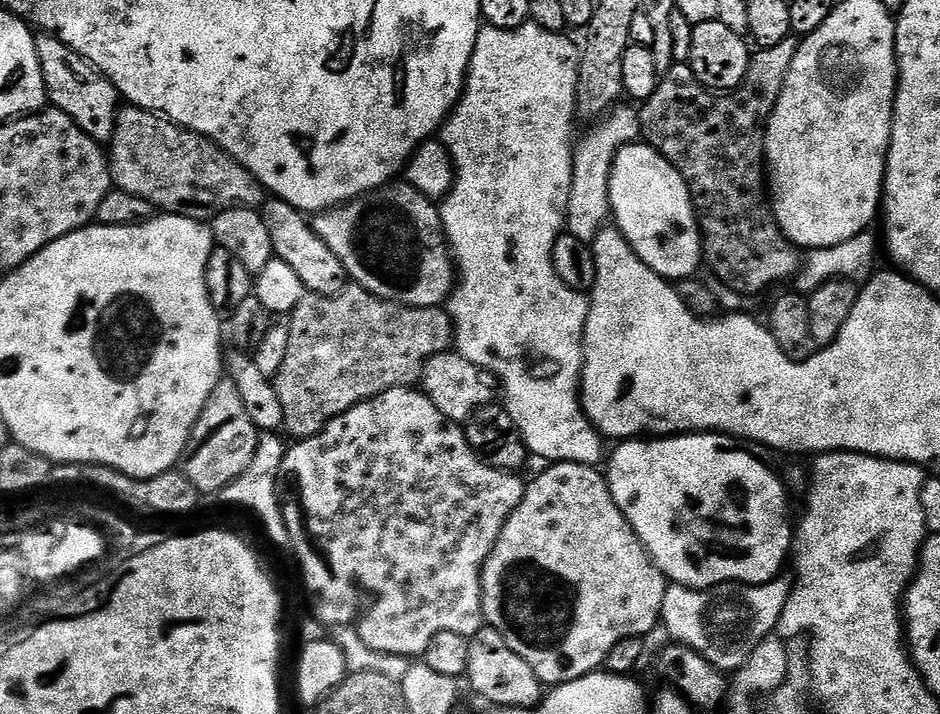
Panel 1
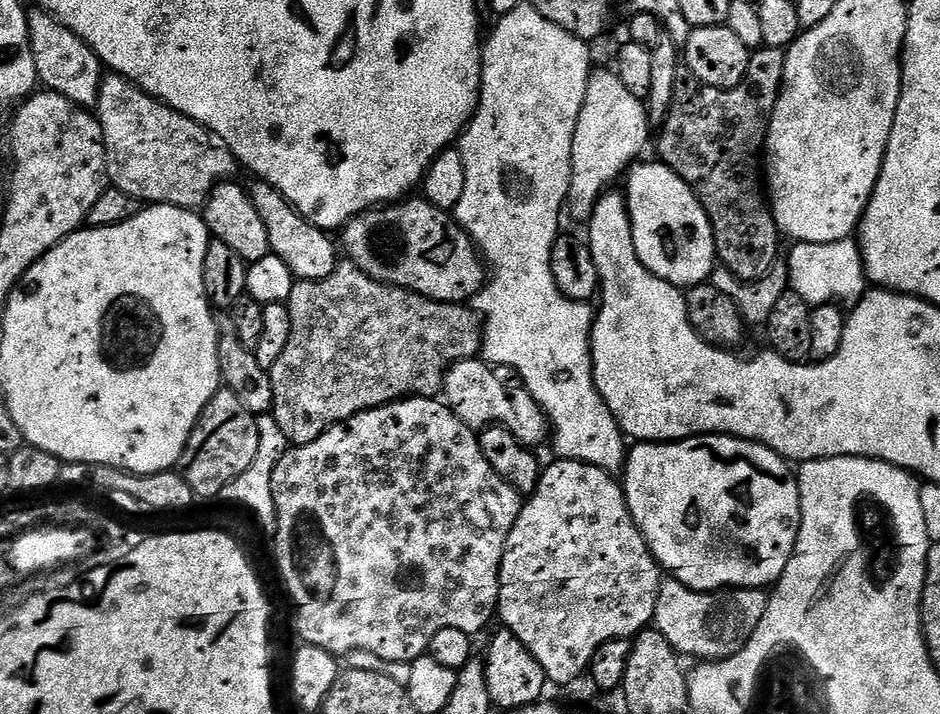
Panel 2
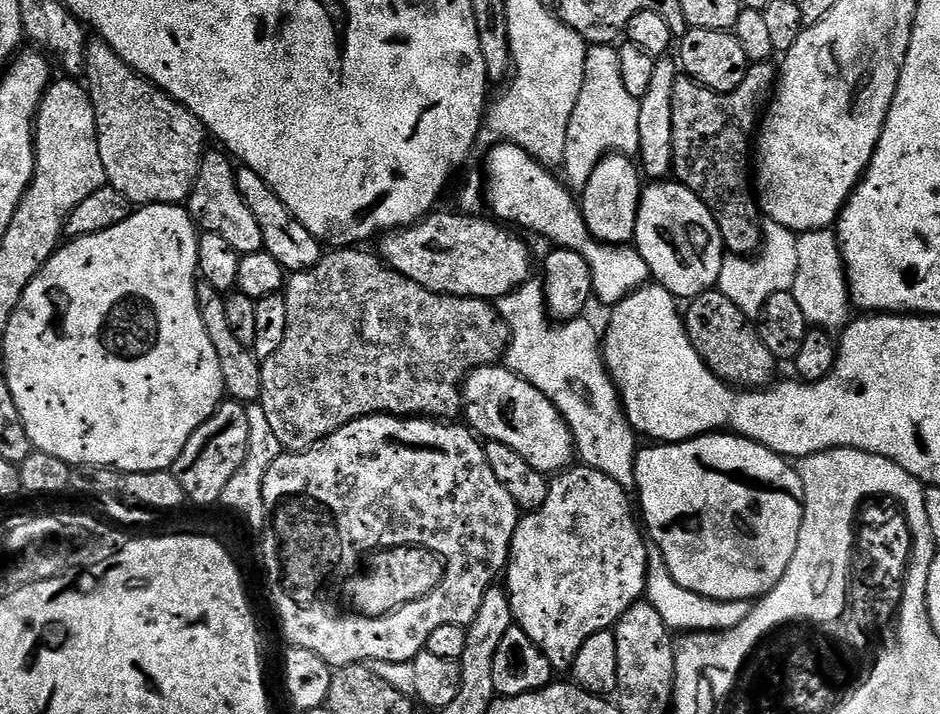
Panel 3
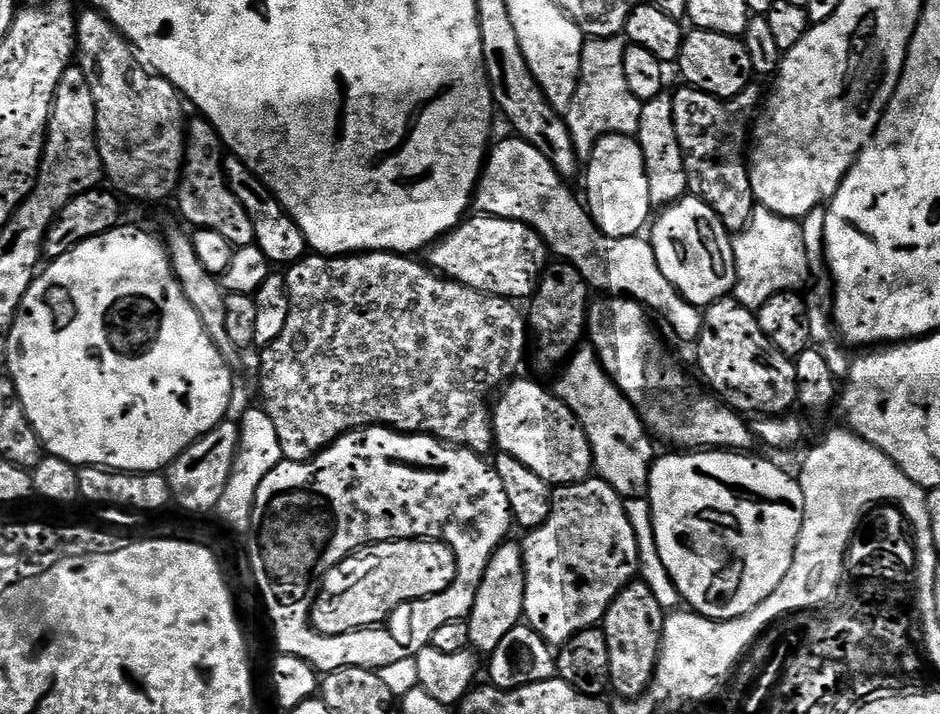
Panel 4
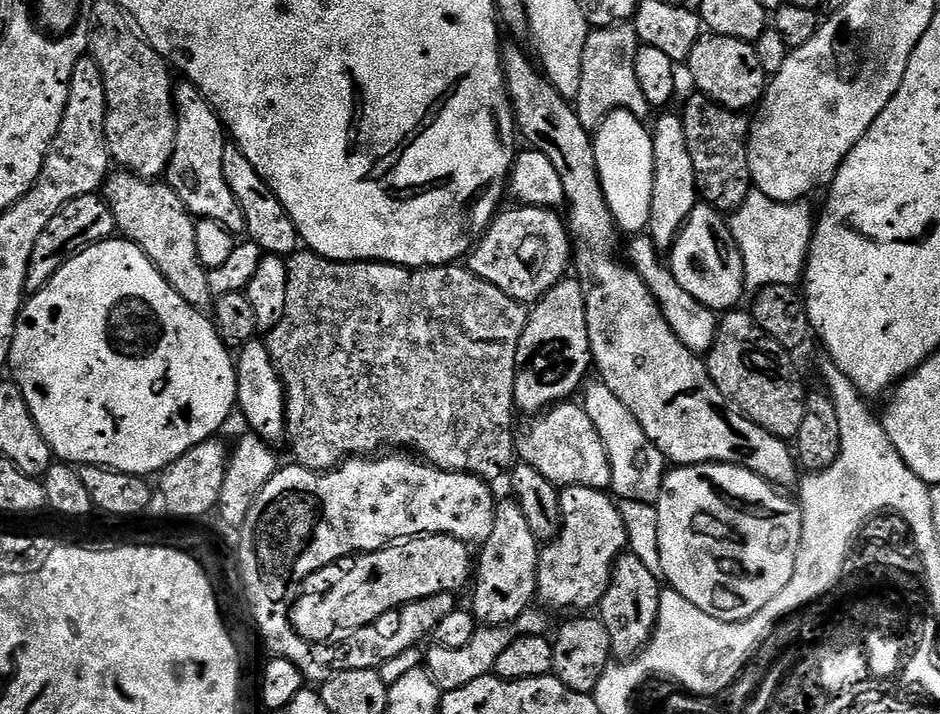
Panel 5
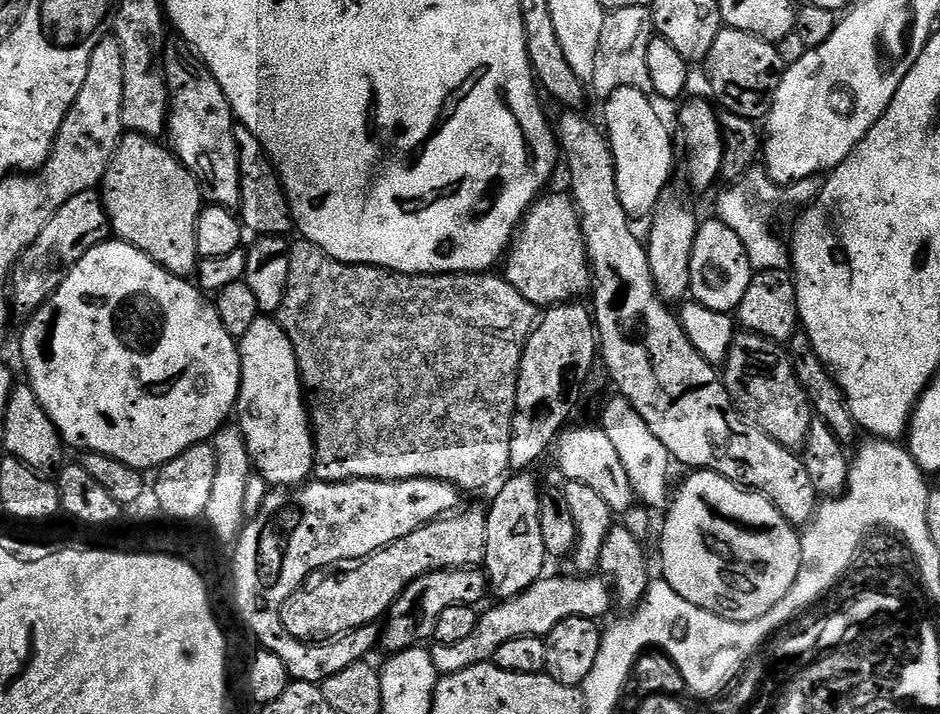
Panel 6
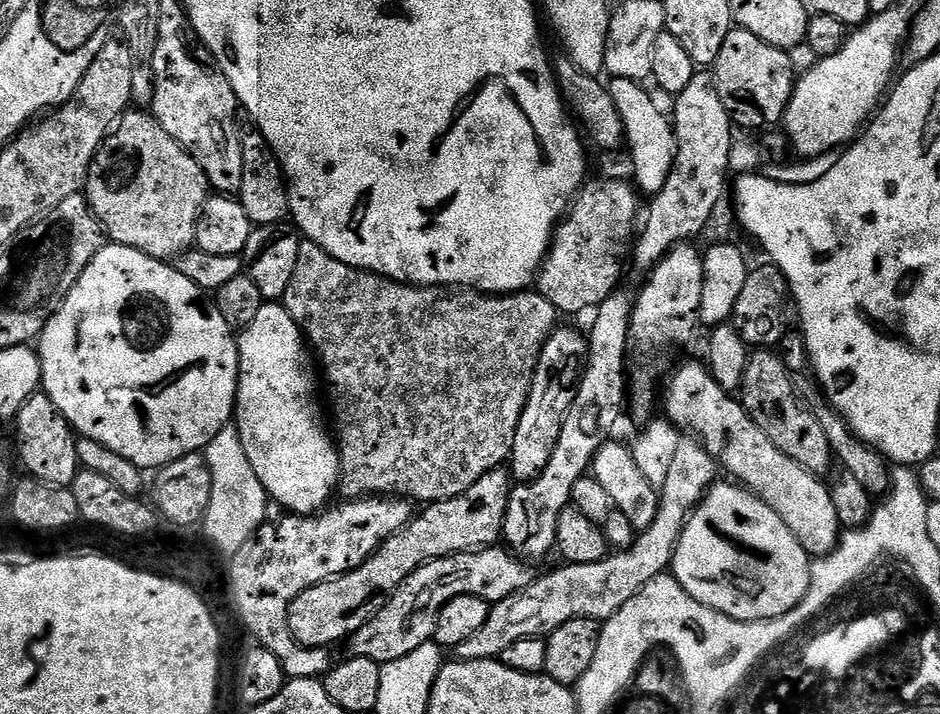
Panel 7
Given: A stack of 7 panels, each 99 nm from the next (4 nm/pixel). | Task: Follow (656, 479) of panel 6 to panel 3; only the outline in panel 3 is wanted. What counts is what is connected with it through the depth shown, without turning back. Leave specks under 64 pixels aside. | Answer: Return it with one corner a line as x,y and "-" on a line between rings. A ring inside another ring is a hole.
529,278
521,288
501,298
498,307
500,316
508,321
510,329
506,353
507,367
519,372
525,380
530,381
538,390
542,390
542,394
546,394
546,398
550,398
554,406
558,406
558,410
566,418
572,431
579,459
587,467
614,478
614,482
618,482
626,490
635,489
638,433
629,422
627,413
624,412
620,393
617,392
616,384
604,364
601,333
599,331
596,333
595,326
588,321
588,318
553,322
544,303
543,283
536,278

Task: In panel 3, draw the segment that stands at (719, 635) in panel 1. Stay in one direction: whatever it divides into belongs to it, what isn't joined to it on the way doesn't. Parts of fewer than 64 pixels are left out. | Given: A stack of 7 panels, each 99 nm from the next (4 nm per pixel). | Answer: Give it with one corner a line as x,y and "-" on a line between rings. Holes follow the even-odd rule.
656,544
648,545
647,590
645,592
647,603
654,606
662,620
666,622
673,632
729,632
734,626
742,626
746,622
750,611
747,600
711,600
702,594
694,594
685,587
678,586
662,558
661,551

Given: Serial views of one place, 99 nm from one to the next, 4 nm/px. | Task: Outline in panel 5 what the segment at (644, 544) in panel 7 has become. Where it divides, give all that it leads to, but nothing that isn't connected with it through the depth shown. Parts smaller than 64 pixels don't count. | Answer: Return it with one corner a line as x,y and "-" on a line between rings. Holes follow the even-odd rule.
529,606
512,624
477,627
474,638
470,638
470,642
466,642
466,646
451,648
450,646
433,643
431,645
432,649
427,649
426,652
426,671
430,674
430,678
434,678
434,682
439,686
441,693
458,690
458,686
466,686
466,682
474,682
474,678
482,678
489,675
495,669
498,654
502,654
502,650
506,650
506,646
510,646
510,642
514,642
519,636
542,636
549,631
547,629
547,614
549,615
549,613
547,611
544,612
539,612
536,606

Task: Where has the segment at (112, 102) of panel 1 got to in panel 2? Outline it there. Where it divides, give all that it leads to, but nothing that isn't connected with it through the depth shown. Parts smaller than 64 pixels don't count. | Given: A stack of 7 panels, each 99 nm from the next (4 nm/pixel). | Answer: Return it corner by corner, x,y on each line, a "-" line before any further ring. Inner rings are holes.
39,10
28,12
28,41
30,54
34,54
37,81
47,91
62,94
62,98
74,102
80,108
95,109
106,69
92,47
78,38
74,30
55,20
48,12

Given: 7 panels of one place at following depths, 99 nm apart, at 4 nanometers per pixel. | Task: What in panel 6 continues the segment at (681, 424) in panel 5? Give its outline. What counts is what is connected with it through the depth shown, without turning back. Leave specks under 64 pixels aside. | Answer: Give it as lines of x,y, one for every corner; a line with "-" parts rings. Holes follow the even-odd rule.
568,110
554,124
554,131
563,159
568,160
568,180
572,183
570,195
580,215
582,234
588,251
588,264
592,268
594,291
591,293
590,311
596,322
598,356
604,368
616,383
615,391
634,406
636,413
650,426
650,434
666,446
668,455
677,465
685,464
688,470
721,472
727,480
761,492
772,505
794,526
804,526
818,511
818,493
810,482
803,459
793,449
784,448
761,428
755,428
732,403
724,388
721,373
704,360
688,340
677,313
656,292
656,283
650,270
645,241
632,233
630,218
618,198
616,163
607,135
595,128
579,111

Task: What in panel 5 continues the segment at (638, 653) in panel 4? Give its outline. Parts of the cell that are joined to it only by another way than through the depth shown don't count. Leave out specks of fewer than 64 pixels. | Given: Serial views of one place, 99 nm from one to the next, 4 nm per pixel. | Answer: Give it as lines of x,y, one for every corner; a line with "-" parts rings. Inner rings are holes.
625,551
614,562
608,589
598,605
598,619
606,626
606,634
610,634
612,655
617,661
627,662
648,647
658,622
661,591
661,577
651,573
632,551

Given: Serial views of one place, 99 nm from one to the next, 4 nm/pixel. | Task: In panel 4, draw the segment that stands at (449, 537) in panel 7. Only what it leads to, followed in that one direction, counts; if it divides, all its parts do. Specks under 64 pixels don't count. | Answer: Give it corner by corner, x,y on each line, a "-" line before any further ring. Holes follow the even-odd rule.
388,540
375,545
371,552
372,565
353,584
337,592
321,591
313,600
311,621
320,635
337,636
383,625
384,619
403,604
412,606
443,597
456,577
456,559
448,543
442,540

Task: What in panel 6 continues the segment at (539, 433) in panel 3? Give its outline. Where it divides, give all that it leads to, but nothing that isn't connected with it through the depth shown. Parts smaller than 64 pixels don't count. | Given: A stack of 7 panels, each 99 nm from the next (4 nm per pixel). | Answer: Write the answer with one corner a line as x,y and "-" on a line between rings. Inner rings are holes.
593,426
593,428
572,428
560,433
556,437
554,445
554,457
556,464
560,467
560,472
568,482
582,482
590,486
610,506
613,514
623,514
630,510
637,503
634,494
634,486
630,486
630,477
626,474
626,466
618,458
618,449
614,447
614,442
606,438
603,428

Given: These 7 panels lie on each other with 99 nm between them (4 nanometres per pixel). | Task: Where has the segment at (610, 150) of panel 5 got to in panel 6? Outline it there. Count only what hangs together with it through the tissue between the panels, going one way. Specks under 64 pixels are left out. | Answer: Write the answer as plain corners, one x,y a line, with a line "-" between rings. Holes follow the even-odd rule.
630,86
614,90
603,101
603,127
616,163
618,198
629,218
651,217
661,194
669,187
668,179
672,176
672,136
650,101
648,94

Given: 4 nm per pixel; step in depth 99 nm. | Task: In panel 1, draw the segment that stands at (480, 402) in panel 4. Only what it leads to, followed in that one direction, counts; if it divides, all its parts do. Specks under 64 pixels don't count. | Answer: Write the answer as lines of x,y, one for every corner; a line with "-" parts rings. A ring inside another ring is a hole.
355,282
333,296
308,292
290,313
288,325
290,347
274,383
278,402
282,402
284,428
292,438
318,434
336,416
386,390
419,385
426,361
449,351
454,344
454,325
443,307
411,308
395,304
370,294

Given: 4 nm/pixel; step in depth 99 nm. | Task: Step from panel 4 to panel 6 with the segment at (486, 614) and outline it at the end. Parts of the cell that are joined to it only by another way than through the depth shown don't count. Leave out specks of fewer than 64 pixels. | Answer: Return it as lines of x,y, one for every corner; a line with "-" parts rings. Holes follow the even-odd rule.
512,474
495,489
496,497
492,505
487,505
488,521
486,522
486,554
483,571
493,593
497,592
500,600
509,600
522,594
535,580
545,575
544,563
550,560
546,550
546,542
542,542
542,488
536,485
532,474

